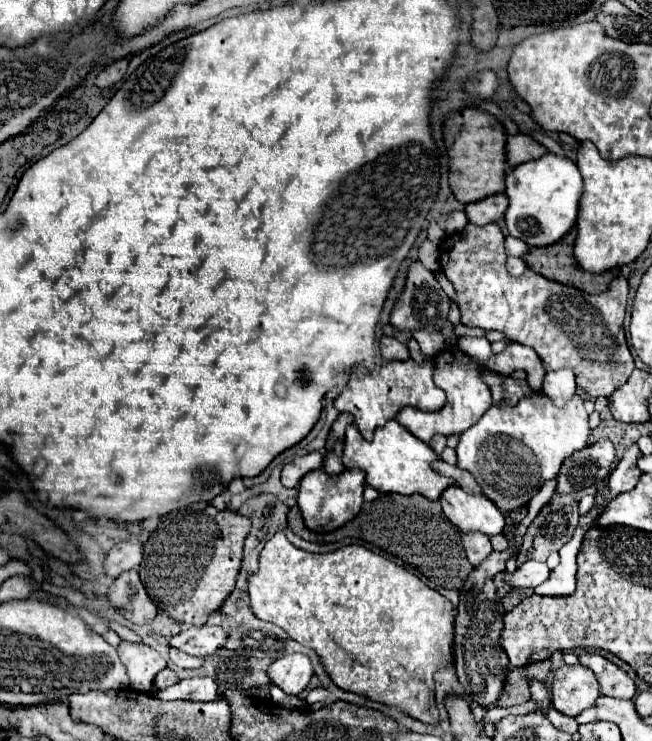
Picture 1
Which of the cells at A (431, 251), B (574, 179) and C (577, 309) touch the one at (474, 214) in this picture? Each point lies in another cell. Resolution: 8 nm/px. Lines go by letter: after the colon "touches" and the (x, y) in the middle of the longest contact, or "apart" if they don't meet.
A: apart
B: touches (507, 204)
C: touches (482, 225)

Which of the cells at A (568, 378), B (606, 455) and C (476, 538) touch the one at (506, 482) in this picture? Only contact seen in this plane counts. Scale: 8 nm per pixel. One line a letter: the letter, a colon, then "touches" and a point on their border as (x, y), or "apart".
A: touches (554, 403)
B: touches (568, 457)
C: apart

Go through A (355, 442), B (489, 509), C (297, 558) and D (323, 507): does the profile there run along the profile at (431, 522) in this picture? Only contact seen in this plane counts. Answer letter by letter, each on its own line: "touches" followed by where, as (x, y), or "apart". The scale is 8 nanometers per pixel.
A: touches (410, 495)
B: touches (448, 518)
C: touches (348, 544)
D: touches (328, 531)

